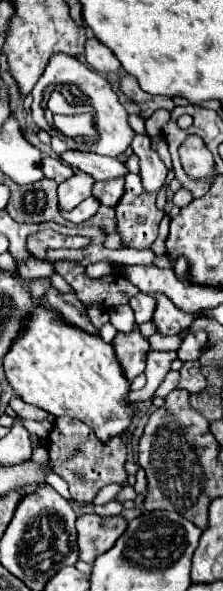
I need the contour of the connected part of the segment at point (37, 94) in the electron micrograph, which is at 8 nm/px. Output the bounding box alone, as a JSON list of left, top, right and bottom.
[32,52,134,156]

